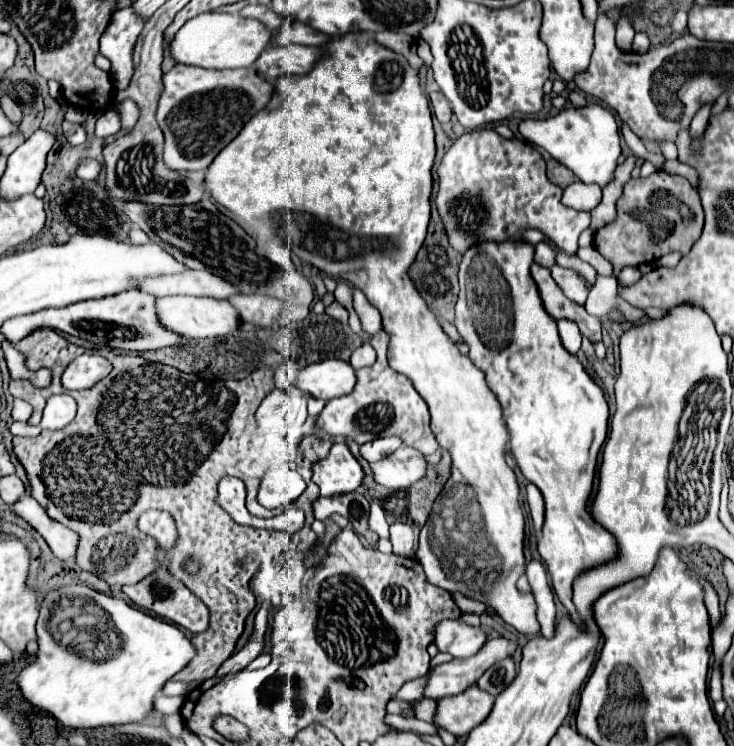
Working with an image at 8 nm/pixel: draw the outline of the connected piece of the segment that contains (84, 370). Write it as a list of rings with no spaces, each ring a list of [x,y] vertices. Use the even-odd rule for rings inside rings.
[[[80,355],[76,357],[62,375],[66,389],[88,389],[112,371],[112,363],[102,355]]]

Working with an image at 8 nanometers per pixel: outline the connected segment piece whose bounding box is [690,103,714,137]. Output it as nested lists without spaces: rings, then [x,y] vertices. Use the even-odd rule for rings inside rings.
[[[708,103],[706,107],[700,107],[700,111],[694,115],[692,119],[692,125],[690,125],[690,133],[696,137],[696,135],[702,135],[704,129],[706,129],[706,123],[708,123],[708,117],[710,117],[710,109],[712,109],[714,103]]]

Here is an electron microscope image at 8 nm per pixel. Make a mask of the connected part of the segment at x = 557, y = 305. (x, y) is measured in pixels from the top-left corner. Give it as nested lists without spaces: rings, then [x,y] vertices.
[[[532,265],[530,267],[530,273],[532,273],[532,279],[534,279],[536,287],[538,287],[542,305],[544,305],[546,313],[552,315],[554,321],[568,319],[568,321],[574,321],[578,325],[584,325],[586,323],[586,327],[590,327],[592,331],[600,325],[600,319],[598,317],[588,315],[582,305],[576,305],[570,299],[564,299],[564,295],[560,295],[560,289],[556,287],[556,283],[552,283],[550,269]]]

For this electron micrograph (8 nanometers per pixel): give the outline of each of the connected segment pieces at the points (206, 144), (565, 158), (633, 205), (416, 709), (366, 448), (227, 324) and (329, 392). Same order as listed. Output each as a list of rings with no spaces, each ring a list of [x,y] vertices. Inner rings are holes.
[[[174,65],[162,77],[164,91],[158,99],[156,121],[166,137],[164,161],[172,169],[206,171],[214,157],[246,125],[246,121],[264,109],[274,85],[260,79],[254,69],[200,69]]]
[[[588,103],[584,107],[566,105],[556,117],[548,119],[524,119],[518,127],[520,135],[534,145],[546,149],[558,163],[566,165],[584,183],[598,183],[604,187],[616,169],[616,161],[621,155],[620,128],[614,113],[598,103]]]
[[[652,173],[648,179],[628,181],[616,201],[616,219],[594,233],[594,249],[612,263],[614,277],[628,265],[660,259],[670,251],[686,255],[702,235],[702,205],[686,177]]]
[[[423,698],[412,701],[412,713],[414,713],[414,717],[418,717],[418,719],[433,722],[435,710],[436,701],[432,701],[432,699]]]
[[[382,437],[382,439],[374,439],[374,441],[368,441],[368,443],[360,445],[360,455],[368,463],[372,463],[372,461],[384,459],[384,455],[390,455],[400,445],[402,445],[402,441],[398,437]]]
[[[162,297],[156,301],[156,319],[158,323],[172,333],[178,333],[188,339],[206,339],[220,337],[234,331],[240,323],[236,311],[226,299],[208,299],[208,297]]]
[[[324,359],[304,365],[302,369],[294,369],[290,375],[290,385],[316,399],[328,401],[338,395],[348,395],[354,387],[354,379],[356,375],[348,361]]]

